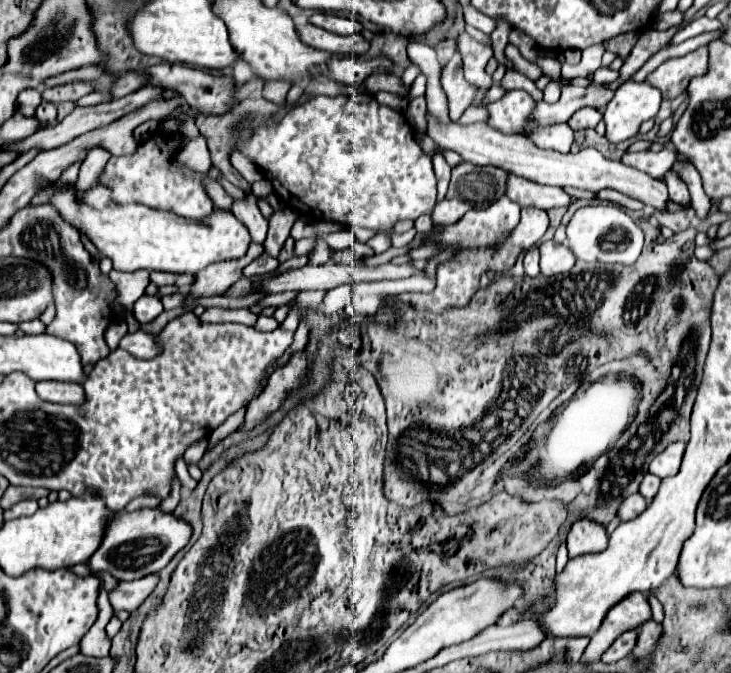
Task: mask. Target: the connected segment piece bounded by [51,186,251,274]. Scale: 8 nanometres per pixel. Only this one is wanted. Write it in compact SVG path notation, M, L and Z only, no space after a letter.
M93 186L89 192L85 192L81 204L75 202L73 190L55 194L51 202L67 222L91 238L99 254L113 260L113 268L119 272L135 272L145 268L149 272L159 270L175 274L197 274L209 264L243 258L251 244L251 234L245 224L241 224L227 210L217 210L209 218L193 222L173 212L153 210L137 202L115 204L111 200L111 190L103 186Z

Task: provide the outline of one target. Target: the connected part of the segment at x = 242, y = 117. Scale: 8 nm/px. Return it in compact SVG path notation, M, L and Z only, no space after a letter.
M255 96L255 98L245 98L245 100L241 100L231 112L227 112L227 114L223 114L223 116L203 116L203 114L199 114L199 116L195 118L195 124L197 124L199 132L207 138L207 146L209 146L209 152L211 152L211 162L213 162L213 166L217 166L217 168L223 172L223 176L225 176L231 184L235 184L237 188L241 188L245 194L251 194L251 184L229 164L229 150L235 148L233 144L235 144L237 138L247 138L247 136L251 136L253 128L255 128L257 124L261 124L265 116L275 114L275 112L279 112L281 108L287 108L287 106L287 103L285 106L281 106L281 104L273 104L273 102L265 100L263 96Z

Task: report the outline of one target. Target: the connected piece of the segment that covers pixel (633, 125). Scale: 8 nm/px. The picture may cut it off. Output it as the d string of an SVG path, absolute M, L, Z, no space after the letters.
M623 82L603 112L603 122L607 124L605 138L609 142L625 142L637 136L639 126L655 118L659 104L661 92L649 82Z

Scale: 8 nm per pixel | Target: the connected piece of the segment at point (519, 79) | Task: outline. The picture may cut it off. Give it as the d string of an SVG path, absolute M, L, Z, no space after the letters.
M507 70L505 76L503 76L503 80L501 80L501 86L503 86L505 90L521 88L521 90L529 92L537 102L543 100L543 90L539 90L533 80L529 80L525 74L521 74L521 72L517 72L517 70Z

